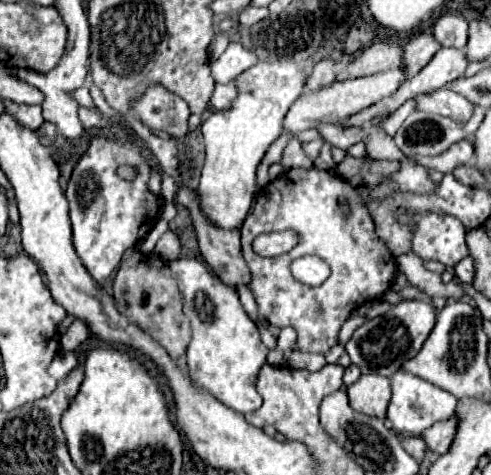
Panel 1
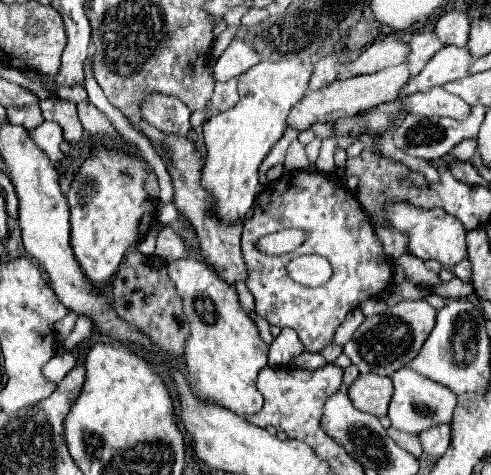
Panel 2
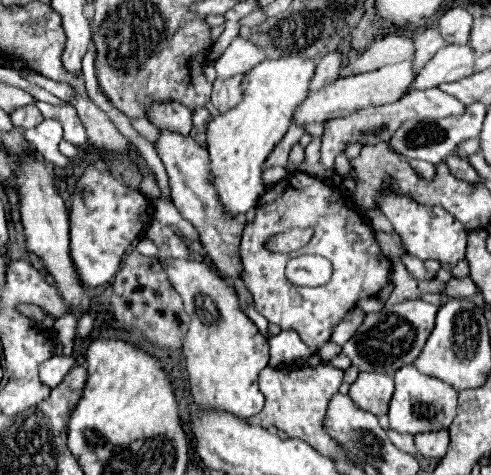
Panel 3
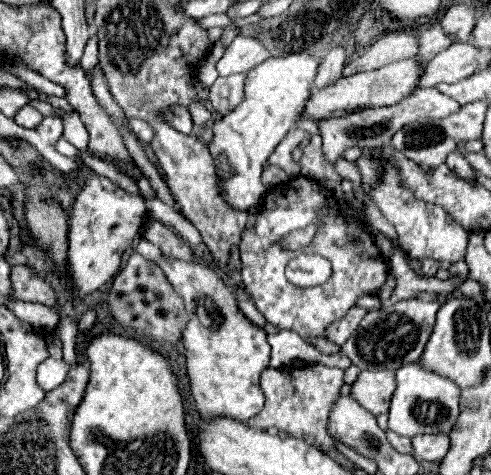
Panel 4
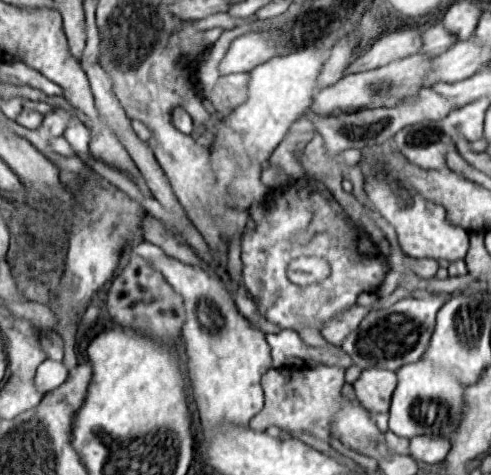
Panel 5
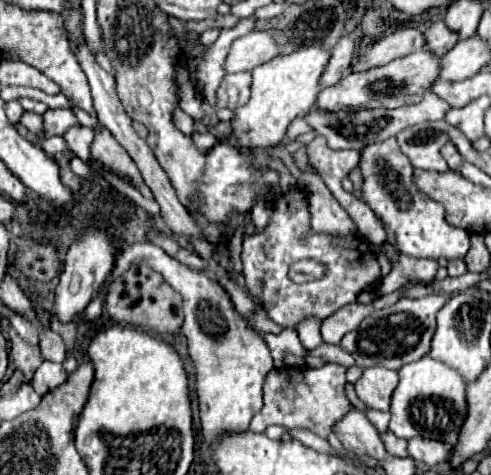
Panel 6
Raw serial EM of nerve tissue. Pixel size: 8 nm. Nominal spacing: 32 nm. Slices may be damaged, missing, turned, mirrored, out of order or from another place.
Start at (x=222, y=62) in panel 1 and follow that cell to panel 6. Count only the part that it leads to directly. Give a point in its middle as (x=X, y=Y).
(x=253, y=49)

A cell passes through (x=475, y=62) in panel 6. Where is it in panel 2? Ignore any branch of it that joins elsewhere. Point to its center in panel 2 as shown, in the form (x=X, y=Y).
(x=453, y=63)

